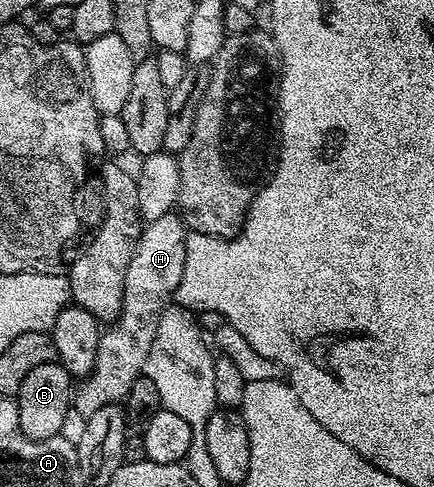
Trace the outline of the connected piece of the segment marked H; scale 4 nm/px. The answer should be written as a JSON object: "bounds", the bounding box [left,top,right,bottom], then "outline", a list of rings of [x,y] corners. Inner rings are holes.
{"bounds":[73,213,185,417],"outline":[[[170,213],[144,226],[141,237],[137,241],[137,249],[129,261],[129,269],[125,269],[125,293],[121,313],[104,330],[97,347],[96,364],[89,374],[73,391],[73,411],[80,417],[96,413],[111,404],[122,404],[129,393],[129,385],[137,381],[139,375],[144,374],[143,366],[149,357],[149,349],[153,347],[153,337],[157,335],[157,325],[161,321],[161,313],[172,302],[177,285],[181,285],[181,273],[185,273],[185,224],[178,214]]]}

